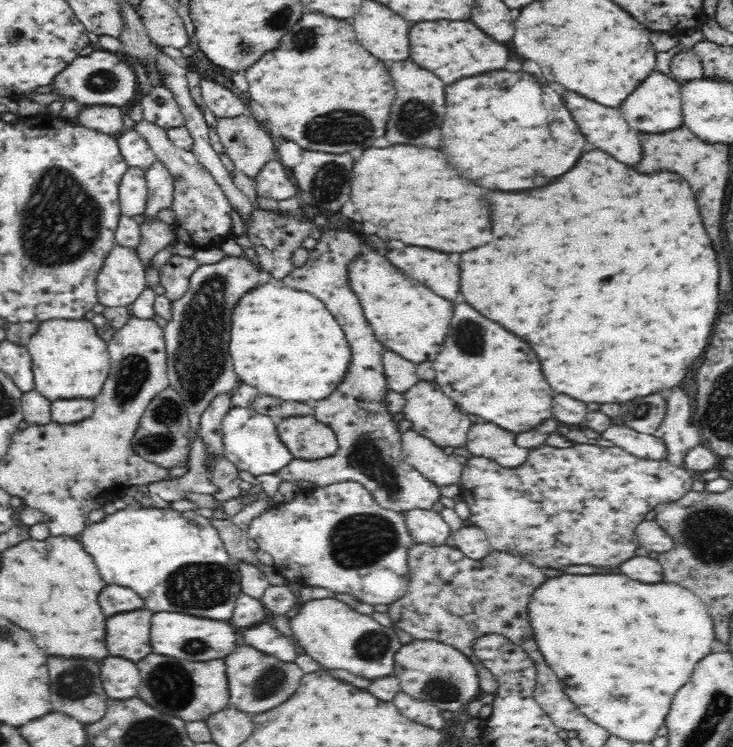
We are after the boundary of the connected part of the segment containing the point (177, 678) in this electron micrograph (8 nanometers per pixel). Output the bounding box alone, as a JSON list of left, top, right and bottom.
[136,654,228,721]

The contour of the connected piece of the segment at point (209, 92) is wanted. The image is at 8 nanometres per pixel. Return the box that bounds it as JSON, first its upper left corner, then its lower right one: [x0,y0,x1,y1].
[199,78,248,118]

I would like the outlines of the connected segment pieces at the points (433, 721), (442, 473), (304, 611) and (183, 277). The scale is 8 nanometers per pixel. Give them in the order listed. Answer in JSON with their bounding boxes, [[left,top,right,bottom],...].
[[394,692,444,730],[401,430,463,486],[289,598,403,680],[160,254,198,300]]

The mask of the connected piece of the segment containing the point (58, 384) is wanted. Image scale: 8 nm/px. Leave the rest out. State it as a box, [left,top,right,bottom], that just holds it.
[28,319,111,403]

